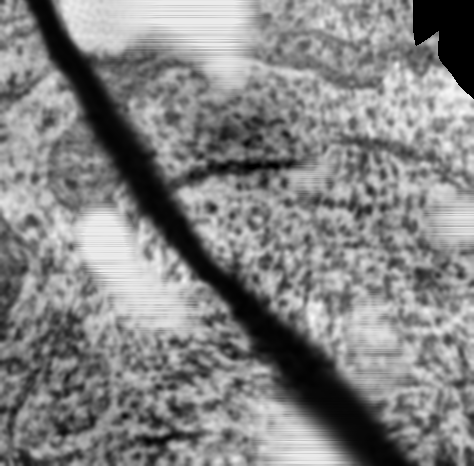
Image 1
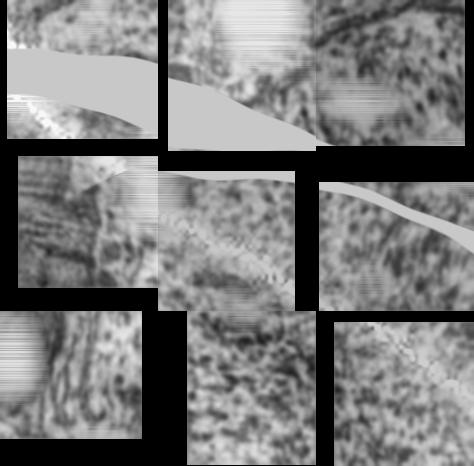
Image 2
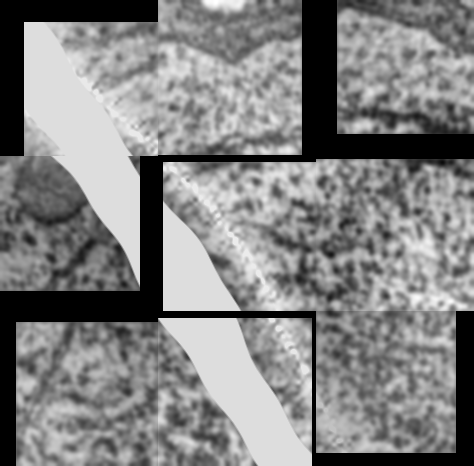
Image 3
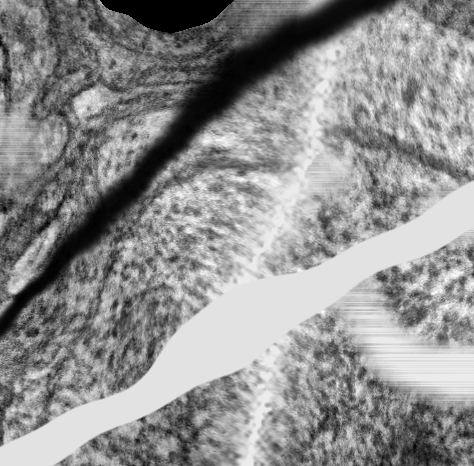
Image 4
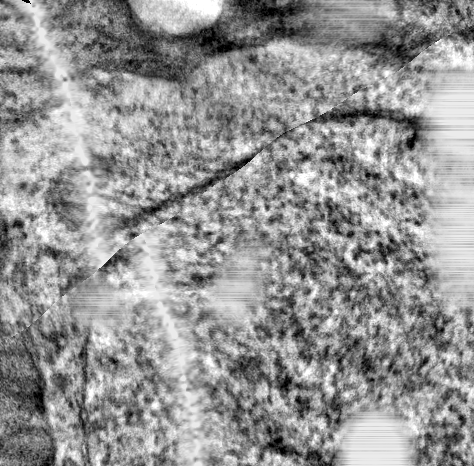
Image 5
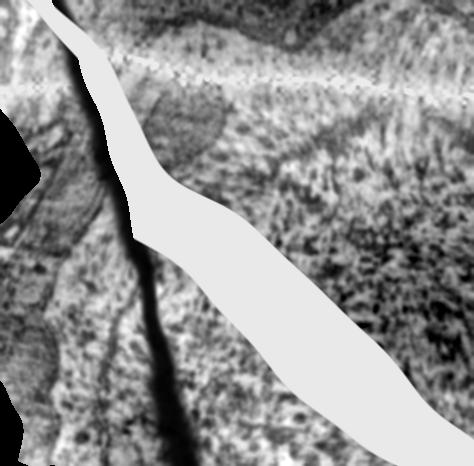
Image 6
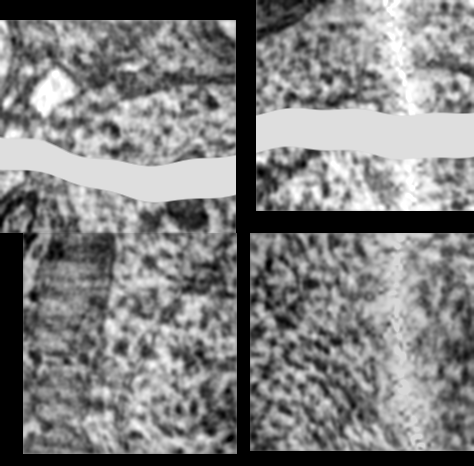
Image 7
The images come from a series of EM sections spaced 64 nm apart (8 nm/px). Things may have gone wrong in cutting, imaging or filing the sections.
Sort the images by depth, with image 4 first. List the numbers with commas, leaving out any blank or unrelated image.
4, 7, 2, 5, 1, 3, 6

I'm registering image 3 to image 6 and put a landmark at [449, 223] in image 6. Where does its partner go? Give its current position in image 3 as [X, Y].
[385, 240]

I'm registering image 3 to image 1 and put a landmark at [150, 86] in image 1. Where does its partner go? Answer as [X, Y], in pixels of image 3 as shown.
[256, 51]

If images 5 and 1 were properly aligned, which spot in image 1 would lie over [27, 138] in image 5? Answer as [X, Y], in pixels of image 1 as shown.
[14, 120]

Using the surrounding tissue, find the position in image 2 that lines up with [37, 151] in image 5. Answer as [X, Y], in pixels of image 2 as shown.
[77, 44]

